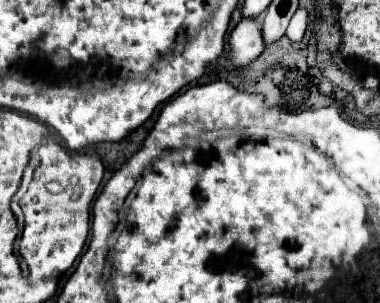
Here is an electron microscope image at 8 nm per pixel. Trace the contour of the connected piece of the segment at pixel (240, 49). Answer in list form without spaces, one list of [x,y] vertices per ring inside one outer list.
[[[243,18],[231,32],[231,62],[243,68],[263,52],[263,34],[259,18]]]

